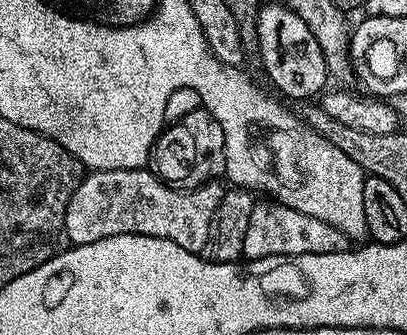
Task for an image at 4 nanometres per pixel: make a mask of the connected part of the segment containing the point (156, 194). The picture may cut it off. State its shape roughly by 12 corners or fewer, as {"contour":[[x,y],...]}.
{"contour":[[150,169],[90,171],[71,244],[151,235],[205,252],[221,182],[179,189]]}

